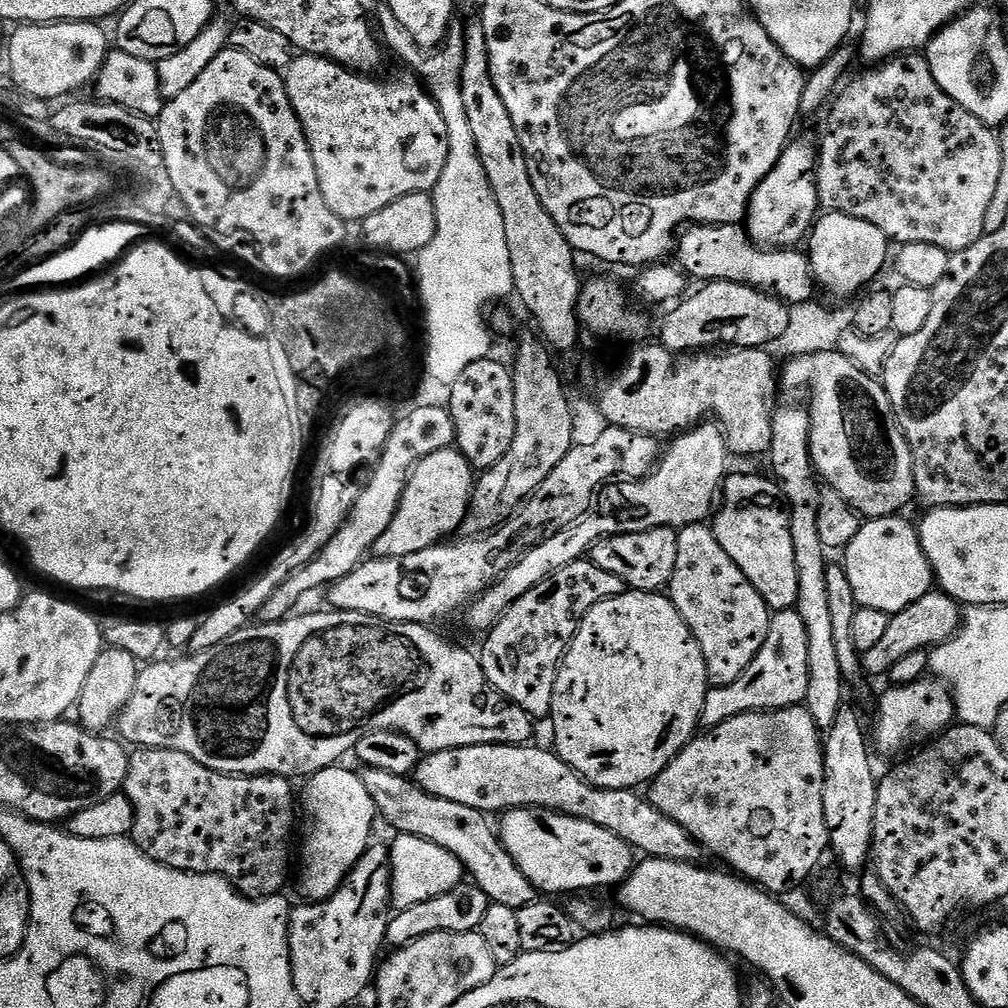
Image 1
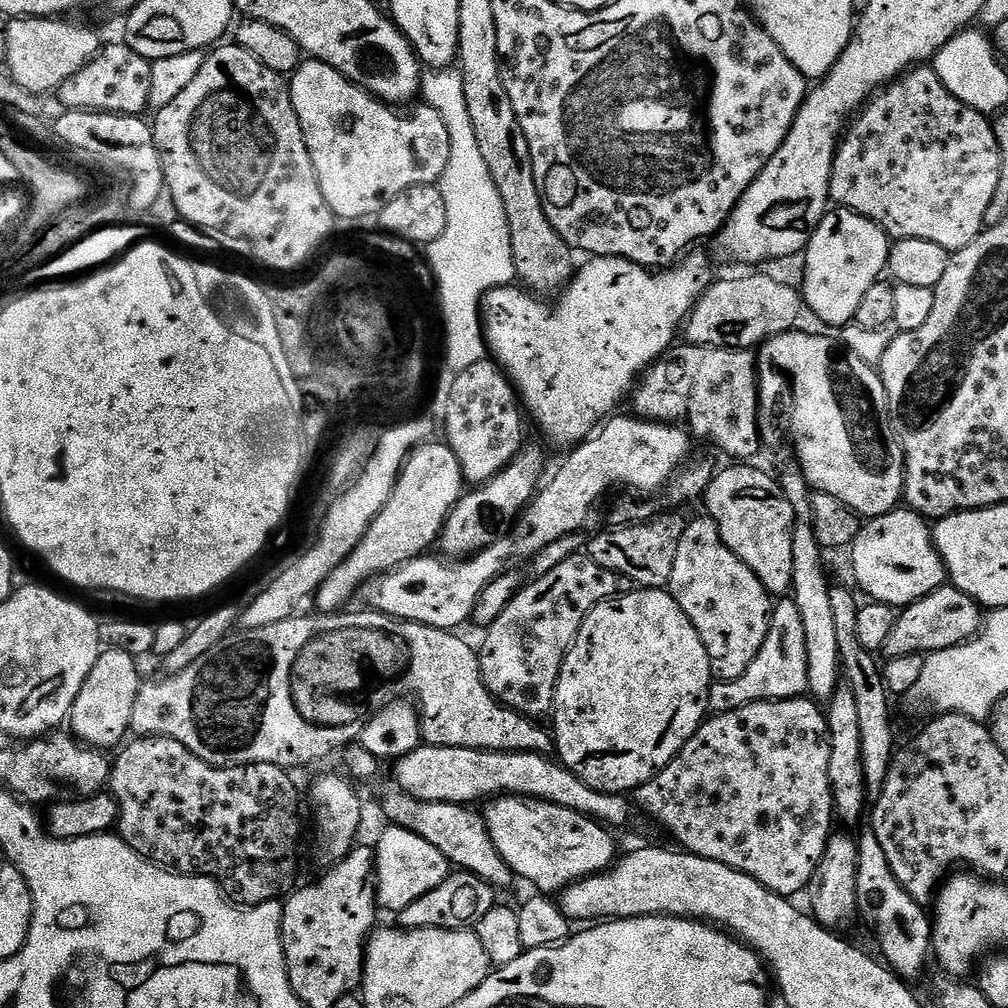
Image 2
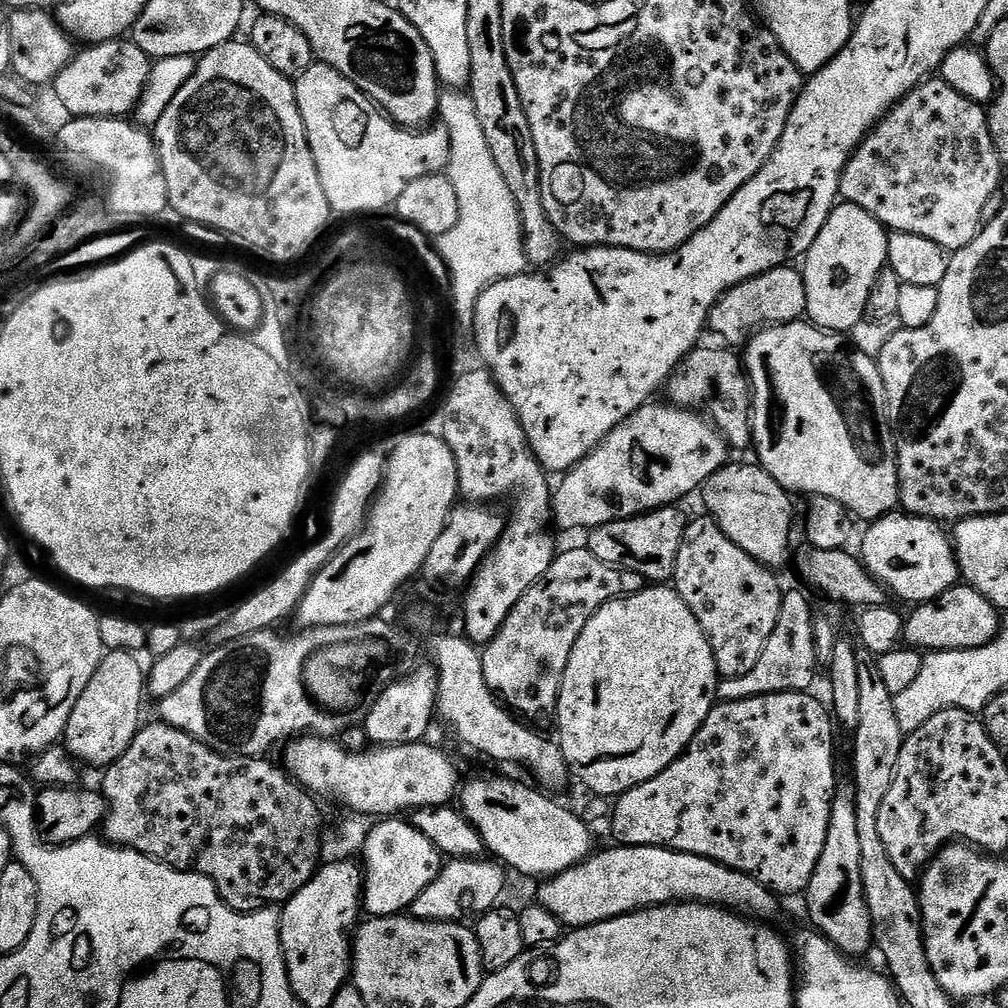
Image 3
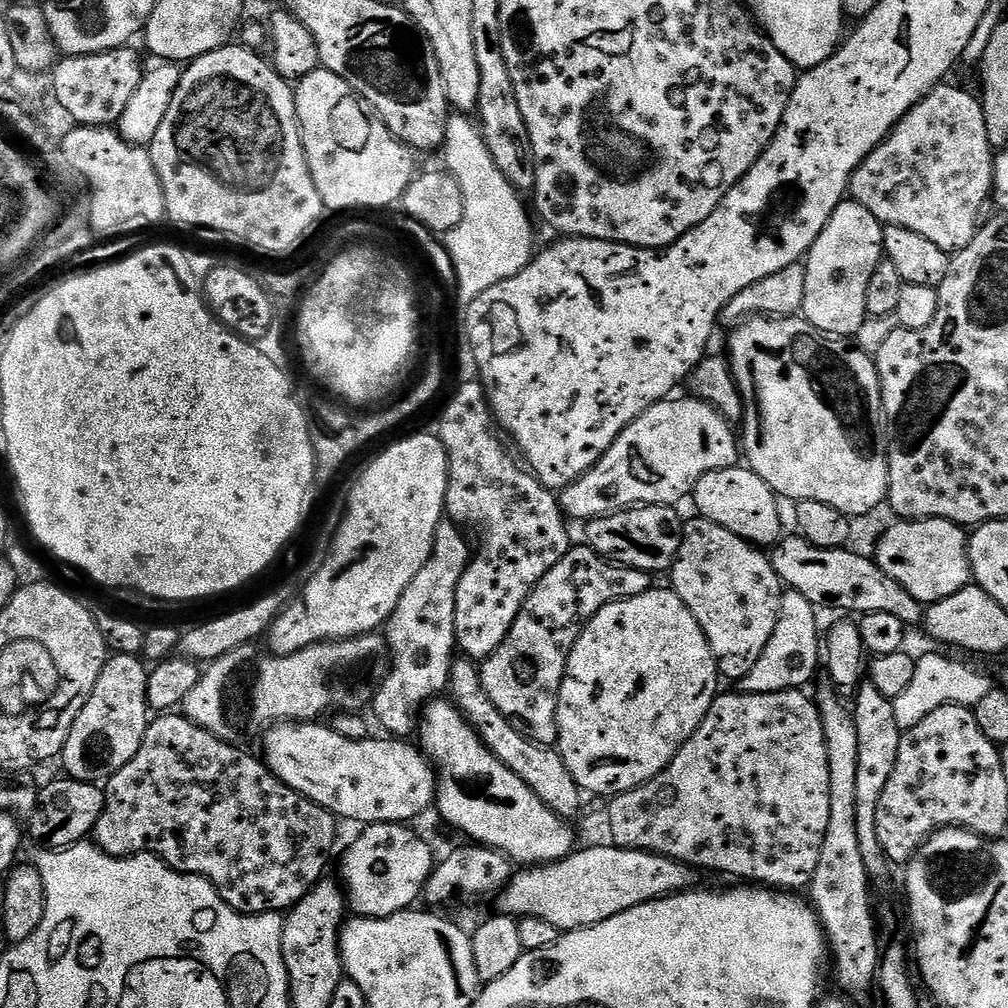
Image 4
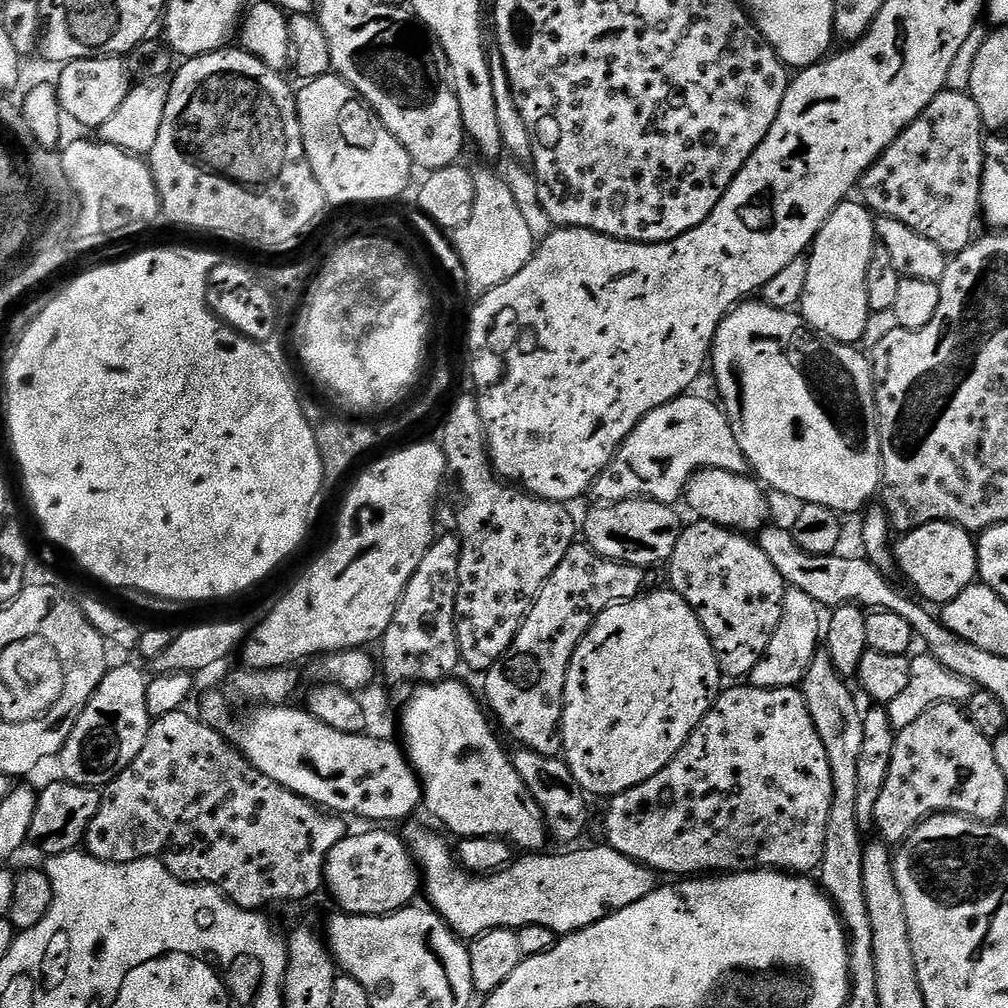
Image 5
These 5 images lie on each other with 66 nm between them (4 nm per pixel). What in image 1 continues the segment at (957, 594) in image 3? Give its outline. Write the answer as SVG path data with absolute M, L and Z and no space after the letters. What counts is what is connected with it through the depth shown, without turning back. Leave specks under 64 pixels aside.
M939 590L927 592L922 598L918 598L918 602L906 606L906 610L895 613L890 626L886 626L886 635L869 652L863 653L862 659L867 675L872 678L887 677L894 662L902 662L906 654L931 650L946 643L951 636L956 635L961 623L962 608L954 598Z

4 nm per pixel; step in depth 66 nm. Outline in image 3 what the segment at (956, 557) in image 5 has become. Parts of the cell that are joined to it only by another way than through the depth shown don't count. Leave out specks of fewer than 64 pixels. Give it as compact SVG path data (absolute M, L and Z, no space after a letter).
M889 514L873 520L864 532L858 555L868 573L880 581L889 593L892 592L908 606L925 604L946 590L957 587L961 579L960 567L956 561L953 541L943 532L935 520L907 514Z

